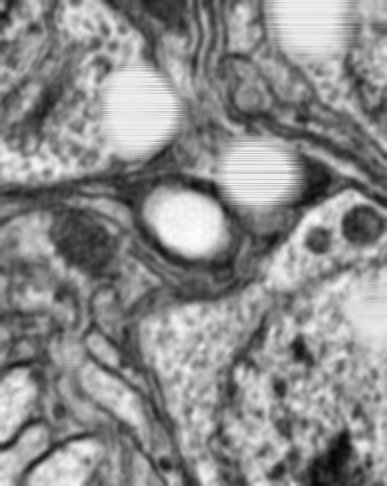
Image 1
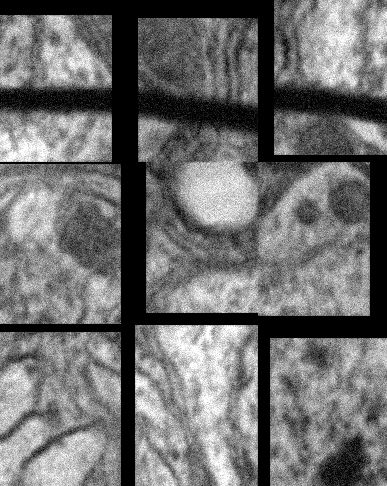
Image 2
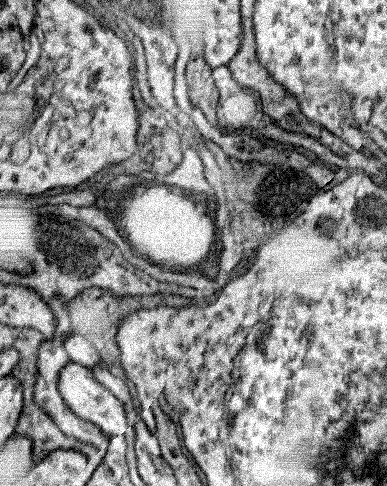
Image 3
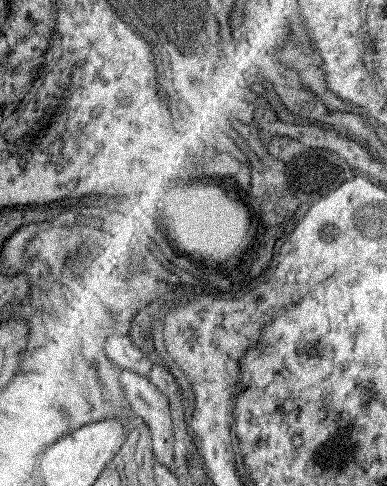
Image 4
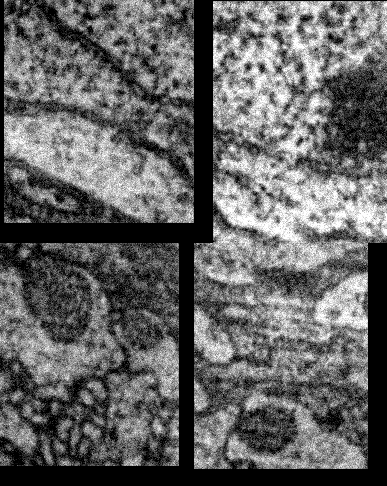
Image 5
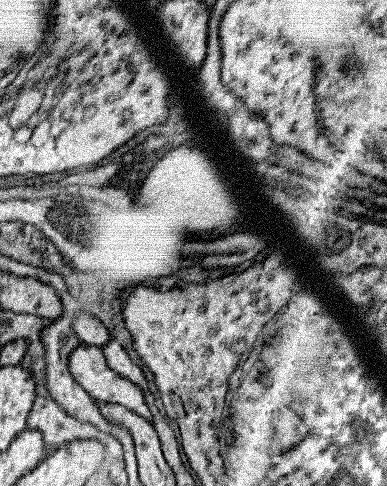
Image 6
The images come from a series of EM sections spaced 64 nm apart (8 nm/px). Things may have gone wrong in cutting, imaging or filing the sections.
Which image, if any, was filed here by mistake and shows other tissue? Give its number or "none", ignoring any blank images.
5

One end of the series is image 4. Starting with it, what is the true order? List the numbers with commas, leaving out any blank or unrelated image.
4, 2, 1, 3, 6

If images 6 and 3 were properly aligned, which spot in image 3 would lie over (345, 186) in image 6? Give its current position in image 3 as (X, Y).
(384, 163)

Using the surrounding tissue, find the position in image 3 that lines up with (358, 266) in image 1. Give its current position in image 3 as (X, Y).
(368, 255)

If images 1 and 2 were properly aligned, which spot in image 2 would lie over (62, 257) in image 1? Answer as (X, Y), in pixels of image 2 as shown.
(56, 240)

